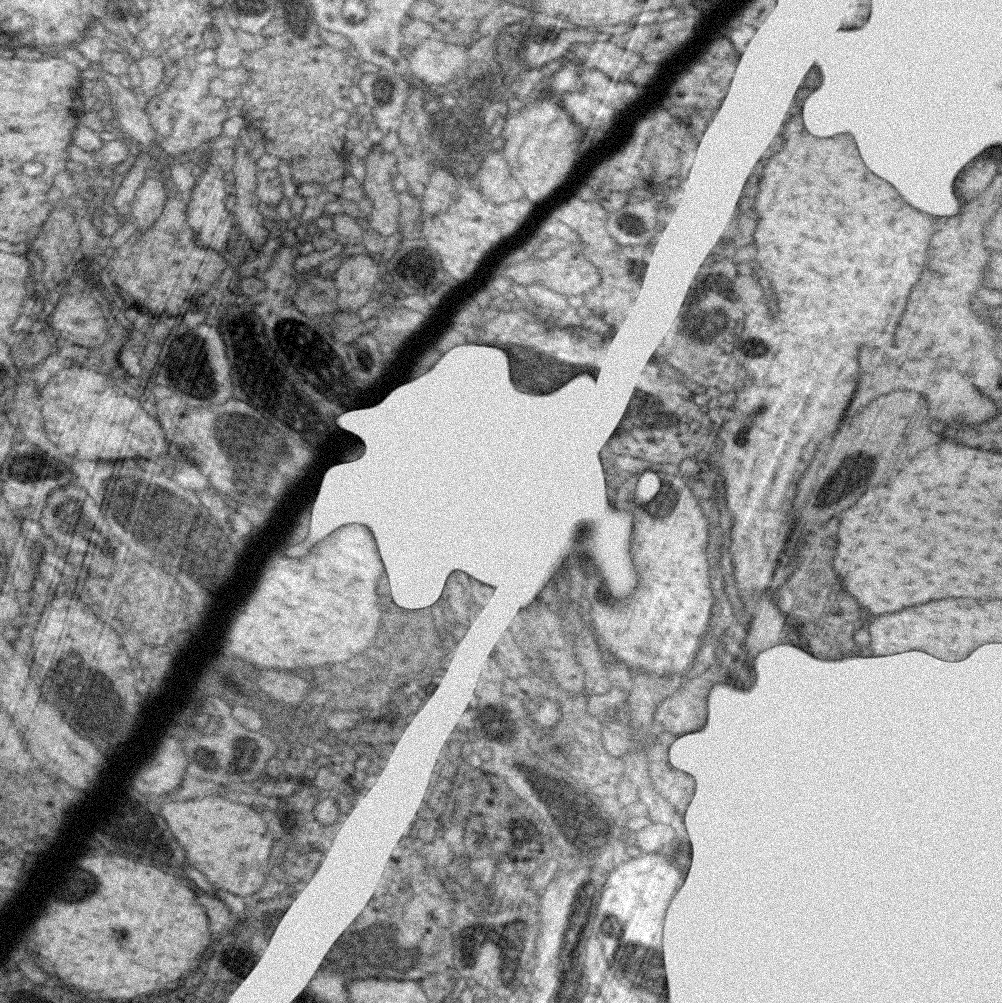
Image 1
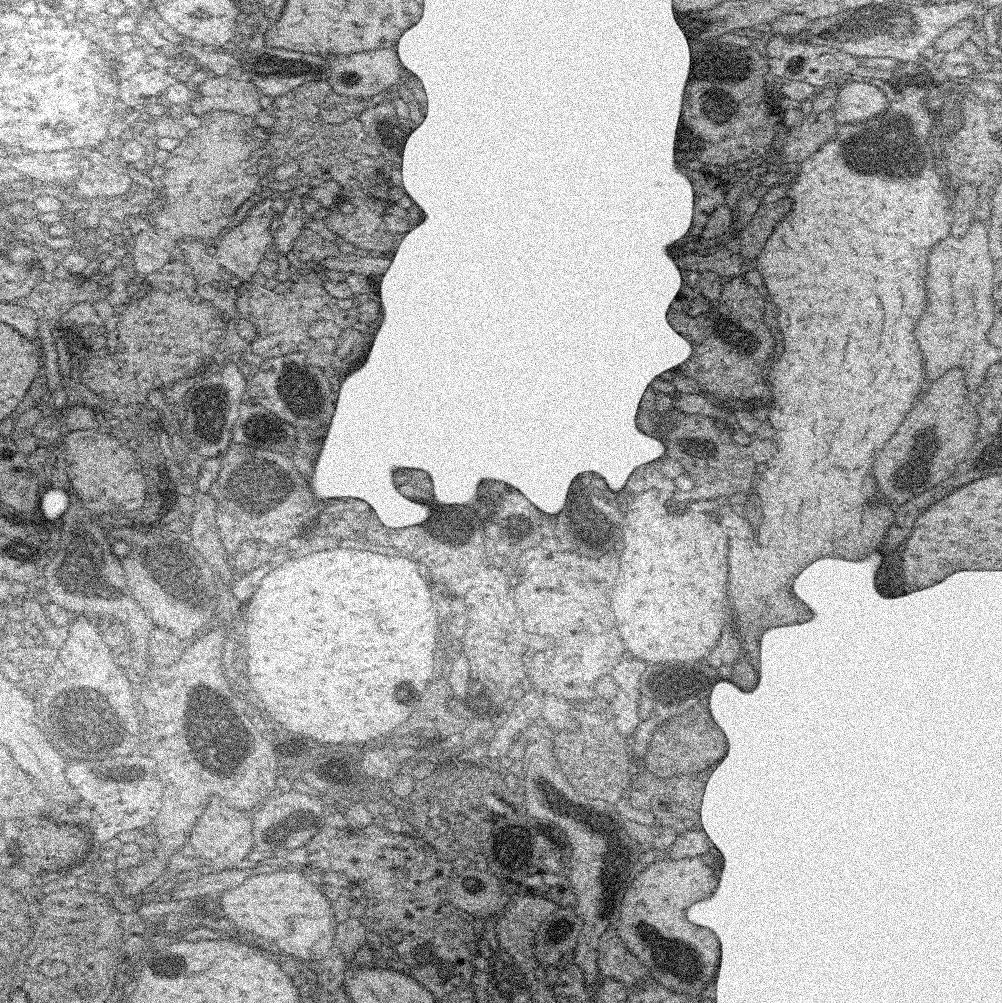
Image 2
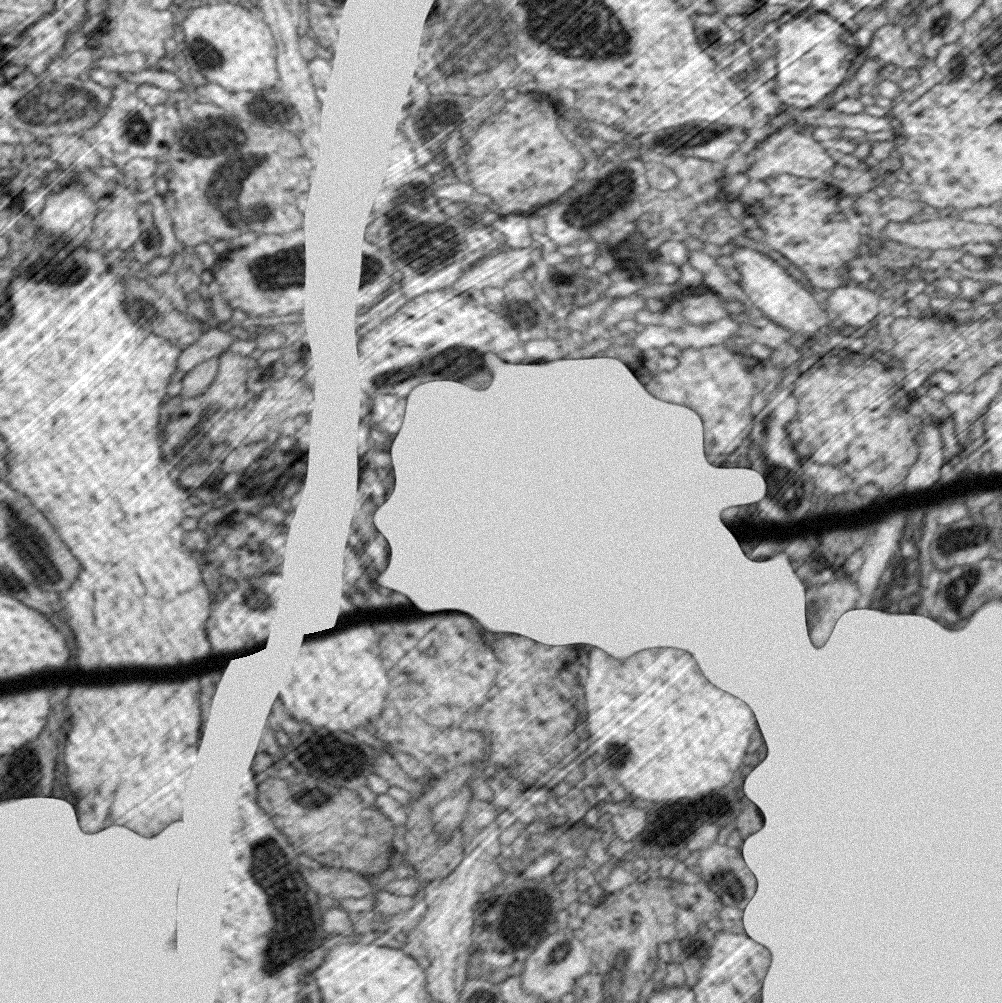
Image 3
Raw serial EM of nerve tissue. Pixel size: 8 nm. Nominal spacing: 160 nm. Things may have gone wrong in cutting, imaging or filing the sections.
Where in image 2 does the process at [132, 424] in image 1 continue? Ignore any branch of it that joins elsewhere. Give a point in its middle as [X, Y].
[106, 476]

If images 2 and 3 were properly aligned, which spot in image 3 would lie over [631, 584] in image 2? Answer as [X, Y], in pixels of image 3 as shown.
[359, 659]

